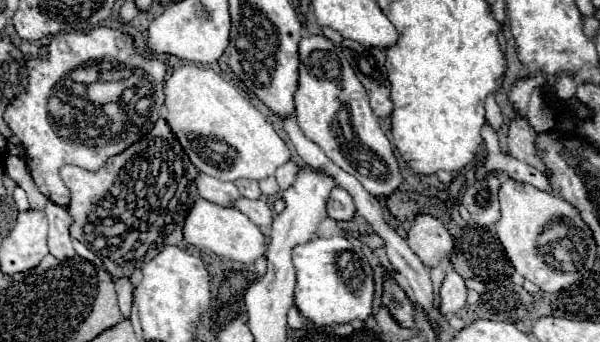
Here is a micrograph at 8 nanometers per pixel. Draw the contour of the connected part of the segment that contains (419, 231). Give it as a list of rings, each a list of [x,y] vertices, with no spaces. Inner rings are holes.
[[[418,214],[414,218],[406,240],[408,246],[426,266],[436,266],[454,248],[450,232],[444,228],[444,224],[438,218],[430,214]]]

